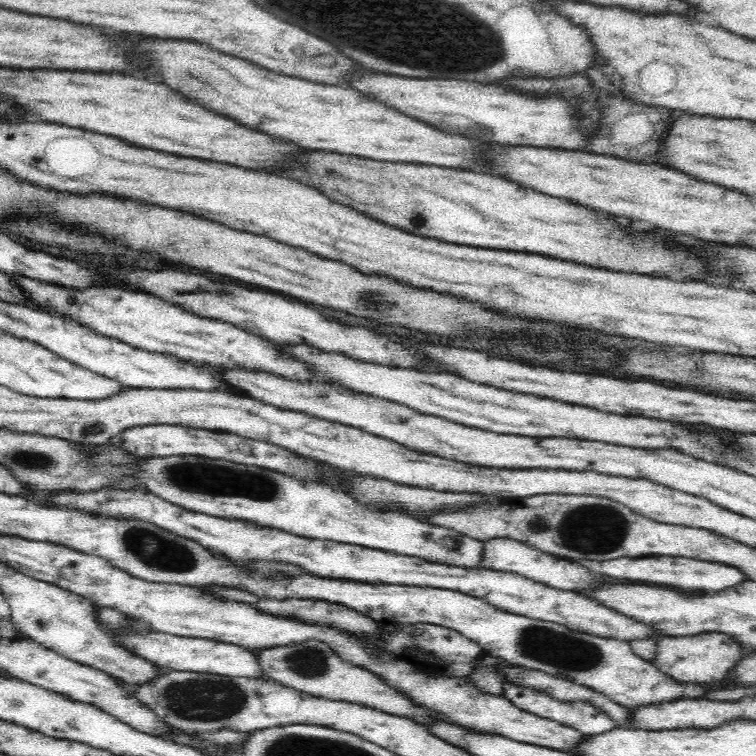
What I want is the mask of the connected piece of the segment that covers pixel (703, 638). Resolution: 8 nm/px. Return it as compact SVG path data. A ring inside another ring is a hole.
M701 633L687 637L664 637L657 642L652 665L670 679L684 685L712 688L729 676L729 671L740 660L740 645L722 633Z

